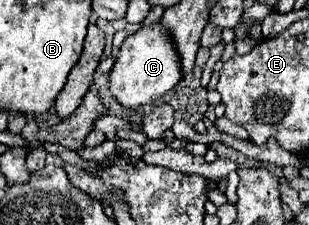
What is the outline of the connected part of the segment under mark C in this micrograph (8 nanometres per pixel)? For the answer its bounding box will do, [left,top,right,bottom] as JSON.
[109,25,181,109]

